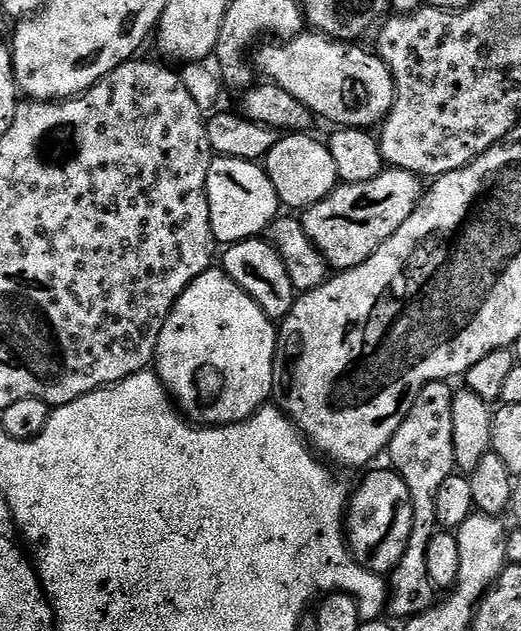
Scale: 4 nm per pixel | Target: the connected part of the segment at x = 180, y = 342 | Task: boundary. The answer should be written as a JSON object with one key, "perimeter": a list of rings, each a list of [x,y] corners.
{"perimeter":[[[223,268],[207,269],[174,303],[162,335],[158,335],[154,372],[161,383],[168,389],[177,409],[189,421],[200,427],[214,425],[233,425],[239,421],[248,421],[260,408],[269,404],[274,393],[272,376],[276,362],[277,326],[273,318],[267,317],[246,295],[224,274]]]}

